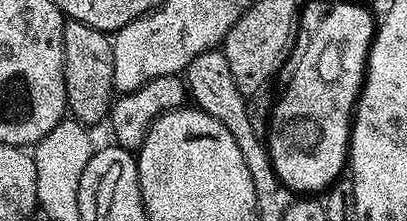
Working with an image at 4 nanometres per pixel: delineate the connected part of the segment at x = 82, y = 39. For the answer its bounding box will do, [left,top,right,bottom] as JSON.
[63,20,116,126]

